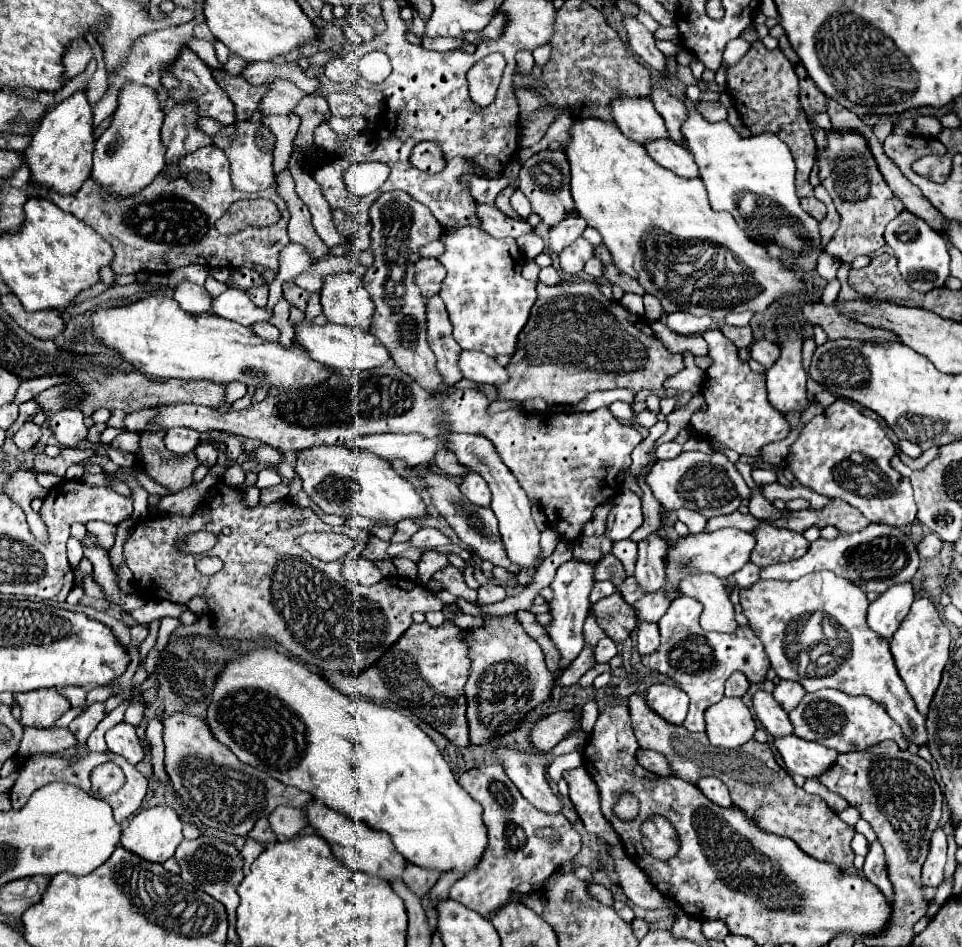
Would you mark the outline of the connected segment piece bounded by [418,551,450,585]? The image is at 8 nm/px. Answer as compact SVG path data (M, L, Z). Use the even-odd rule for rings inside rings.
M426 551L418 563L418 581L422 585L426 585L430 581L430 577L440 571L440 569L446 569L446 565L450 565L448 557L446 555L440 555L440 553L434 553L434 551Z

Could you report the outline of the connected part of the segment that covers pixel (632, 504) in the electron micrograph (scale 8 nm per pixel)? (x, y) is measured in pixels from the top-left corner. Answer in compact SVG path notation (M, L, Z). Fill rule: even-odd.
M630 491L630 499L618 497L614 507L610 509L606 537L612 541L626 539L642 525L642 521L644 521L644 517L642 517L642 509L640 509L640 499L636 493Z

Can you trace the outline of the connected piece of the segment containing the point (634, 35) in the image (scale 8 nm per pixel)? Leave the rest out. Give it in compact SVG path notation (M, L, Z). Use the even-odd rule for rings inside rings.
M624 17L624 25L628 31L632 51L640 55L656 71L666 73L666 57L654 45L654 35L642 23L638 23L636 17Z

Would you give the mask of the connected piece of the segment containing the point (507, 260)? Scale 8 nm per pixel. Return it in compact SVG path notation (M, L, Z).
M480 227L444 229L442 235L444 253L436 259L444 265L446 277L440 297L454 327L454 341L462 349L482 351L490 357L512 355L518 335L530 317L530 309L538 299L536 281L522 277L524 253L514 239L488 237Z

